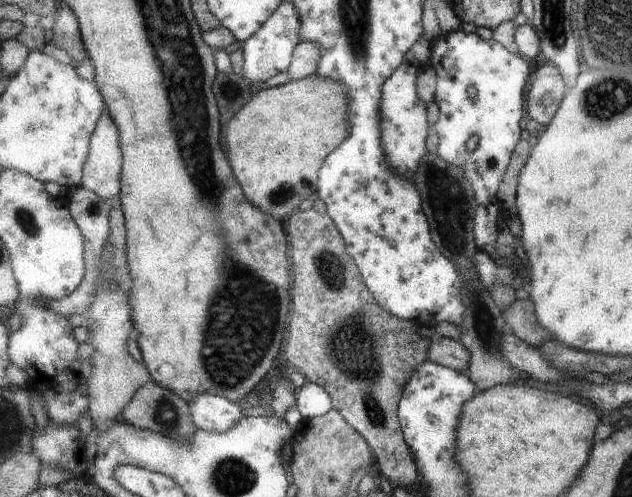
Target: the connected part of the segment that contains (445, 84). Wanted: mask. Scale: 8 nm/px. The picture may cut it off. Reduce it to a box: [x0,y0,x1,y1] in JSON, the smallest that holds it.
[430,30,531,254]

